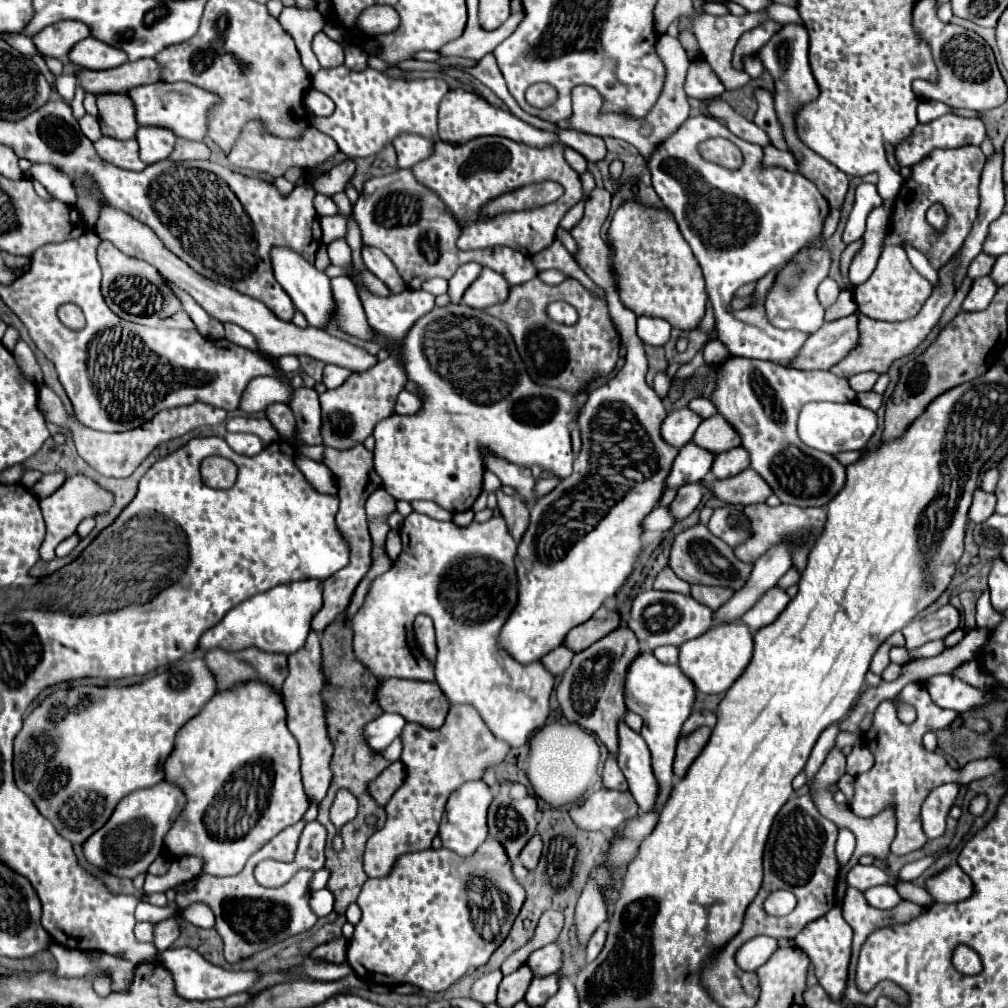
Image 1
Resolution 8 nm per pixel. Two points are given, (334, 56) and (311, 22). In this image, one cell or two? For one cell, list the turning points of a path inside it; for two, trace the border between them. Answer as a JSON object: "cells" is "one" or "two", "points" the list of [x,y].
{"cells":"two","points":[[320,69],[319,61],[317,60],[317,57],[315,56],[315,53],[312,49],[312,43],[315,34],[318,34],[319,32],[323,31]]}

